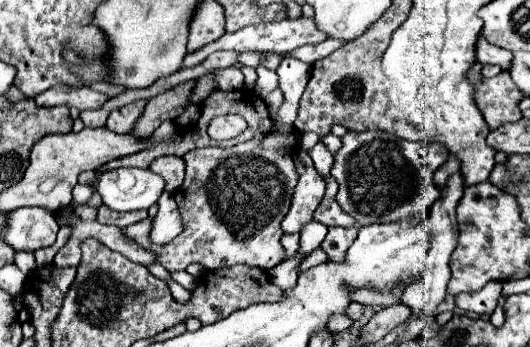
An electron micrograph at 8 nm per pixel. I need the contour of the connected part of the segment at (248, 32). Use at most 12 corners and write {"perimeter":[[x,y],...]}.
{"perimeter":[[315,18],[273,20],[225,32],[187,52],[183,68],[215,50],[287,54],[327,40]]}

